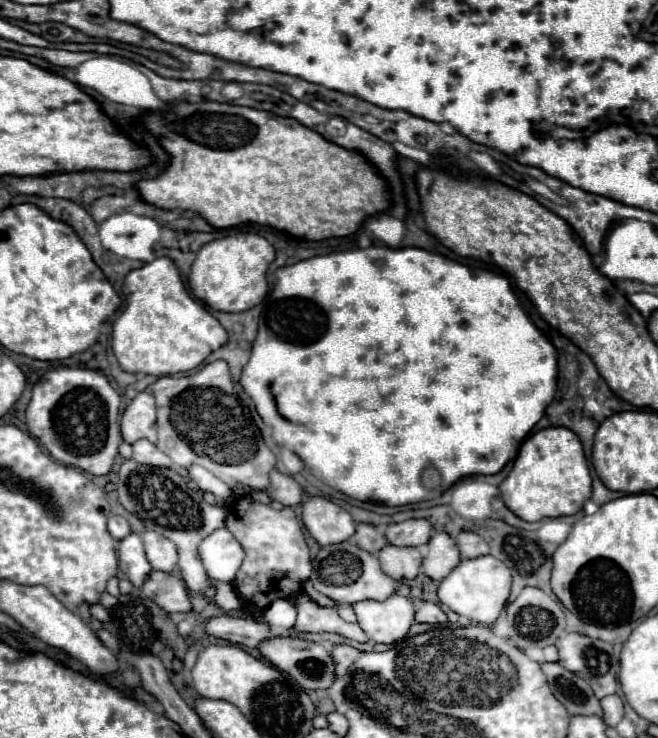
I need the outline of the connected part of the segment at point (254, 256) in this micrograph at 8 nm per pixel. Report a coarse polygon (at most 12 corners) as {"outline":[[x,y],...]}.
{"outline":[[256,233],[214,239],[188,279],[212,311],[248,311],[268,291],[274,247]]}

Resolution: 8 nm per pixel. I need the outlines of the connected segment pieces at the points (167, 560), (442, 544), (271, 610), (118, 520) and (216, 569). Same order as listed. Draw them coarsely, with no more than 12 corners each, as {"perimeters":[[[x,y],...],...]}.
{"perimeters":[[[144,531],[146,557],[156,571],[174,571],[178,551],[170,539]],[[434,533],[422,573],[442,581],[460,563],[454,539]],[[274,601],[262,617],[270,627],[296,621],[292,603]],[[112,515],[108,531],[116,541],[130,535],[130,525],[124,517]],[[222,527],[202,541],[210,579],[230,583],[244,549]]]}

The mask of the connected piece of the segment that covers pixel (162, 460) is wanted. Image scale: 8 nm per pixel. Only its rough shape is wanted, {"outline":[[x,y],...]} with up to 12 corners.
{"outline":[[146,439],[136,441],[132,459],[152,467],[170,467],[170,457]]}

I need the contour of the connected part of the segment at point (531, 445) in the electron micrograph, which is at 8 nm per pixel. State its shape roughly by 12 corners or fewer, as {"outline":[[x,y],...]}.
{"outline":[[576,433],[530,435],[500,485],[524,521],[574,515],[592,495]]}

